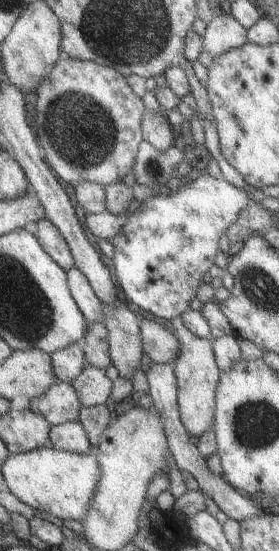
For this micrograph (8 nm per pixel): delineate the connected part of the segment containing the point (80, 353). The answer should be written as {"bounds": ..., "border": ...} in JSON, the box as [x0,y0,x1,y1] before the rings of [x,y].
{"bounds":[51,343,87,383],"border":[[[76,343],[58,349],[51,355],[53,373],[57,381],[71,383],[87,365],[82,344]]]}

